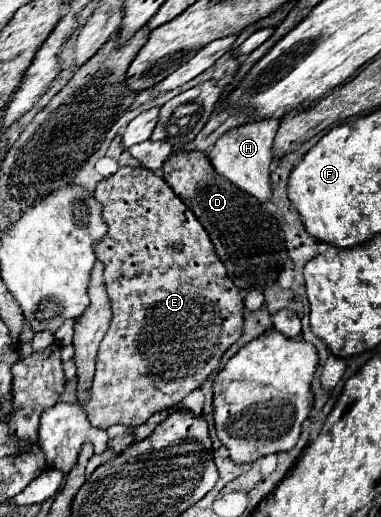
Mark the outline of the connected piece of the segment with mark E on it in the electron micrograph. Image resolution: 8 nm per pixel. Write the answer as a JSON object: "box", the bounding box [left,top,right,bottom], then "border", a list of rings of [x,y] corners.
{"box":[83,167,245,429],"border":[[[121,167],[115,175],[103,179],[93,195],[101,203],[109,225],[105,239],[99,241],[95,251],[105,265],[112,318],[99,347],[91,399],[83,409],[93,427],[107,429],[115,423],[137,427],[159,409],[181,403],[185,395],[201,387],[219,365],[223,353],[241,337],[245,307],[207,231],[159,173],[143,167]]]}

